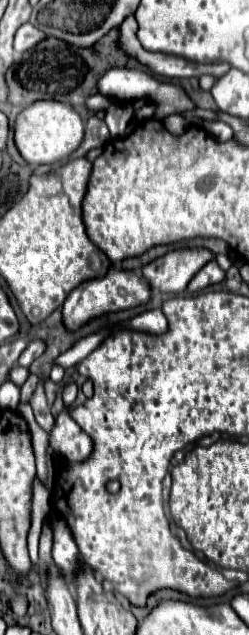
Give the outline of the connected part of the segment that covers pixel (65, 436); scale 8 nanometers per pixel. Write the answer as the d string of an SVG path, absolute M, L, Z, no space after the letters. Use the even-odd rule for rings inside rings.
M70 383L70 385L64 387L62 391L64 409L56 417L54 429L50 433L50 445L54 447L56 457L62 463L62 467L64 465L76 465L80 461L86 461L86 457L90 457L92 451L94 451L92 439L70 417L69 409L72 403L76 401L77 395L78 387L74 383Z

